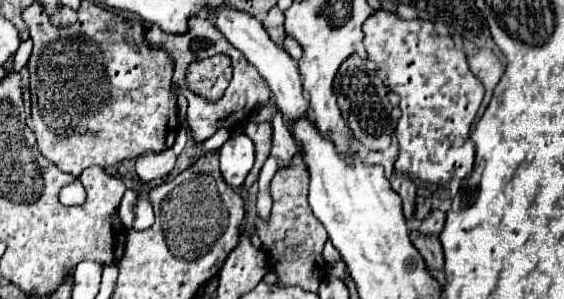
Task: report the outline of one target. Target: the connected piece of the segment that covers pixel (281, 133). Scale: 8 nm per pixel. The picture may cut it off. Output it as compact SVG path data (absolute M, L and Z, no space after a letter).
M277 113L271 123L273 123L273 149L271 149L271 155L277 159L279 169L289 167L291 159L297 153L297 145L293 141L293 135L291 135L287 123L283 121L281 113Z

